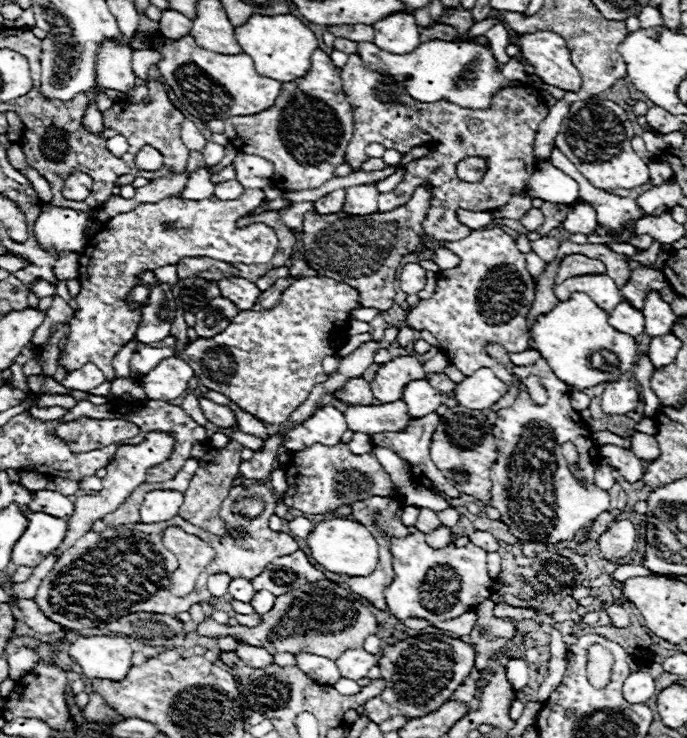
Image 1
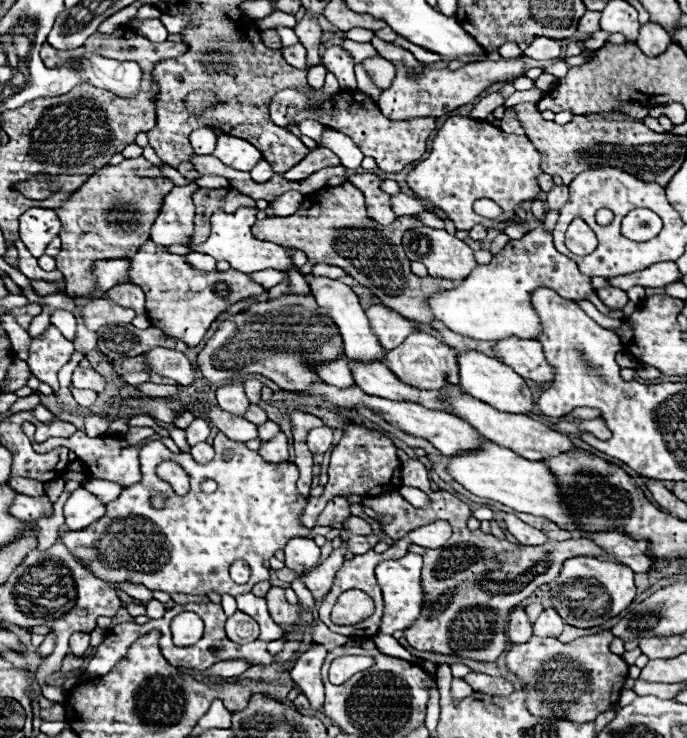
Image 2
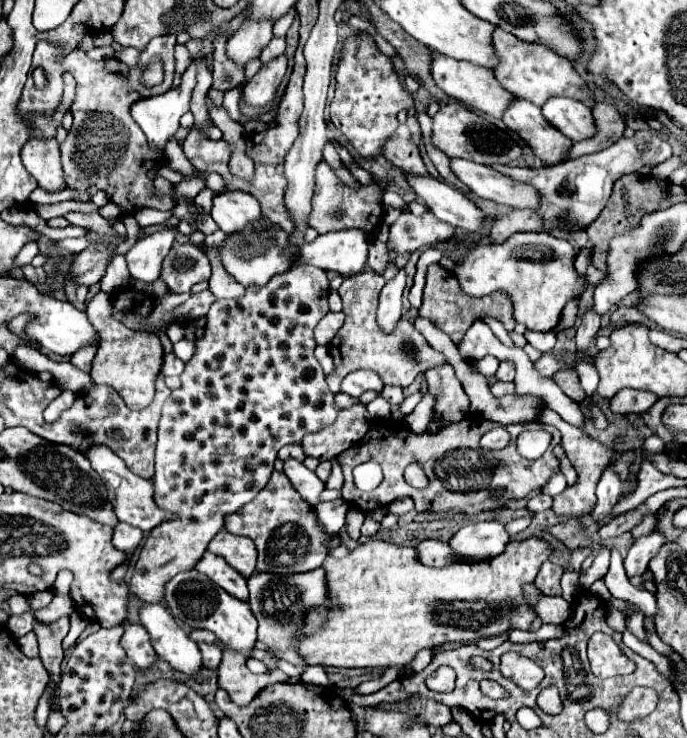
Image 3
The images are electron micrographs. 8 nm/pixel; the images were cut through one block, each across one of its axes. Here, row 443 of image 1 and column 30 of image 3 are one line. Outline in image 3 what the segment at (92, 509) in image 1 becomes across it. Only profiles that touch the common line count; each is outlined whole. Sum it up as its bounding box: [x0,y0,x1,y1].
[22,140,66,194]

